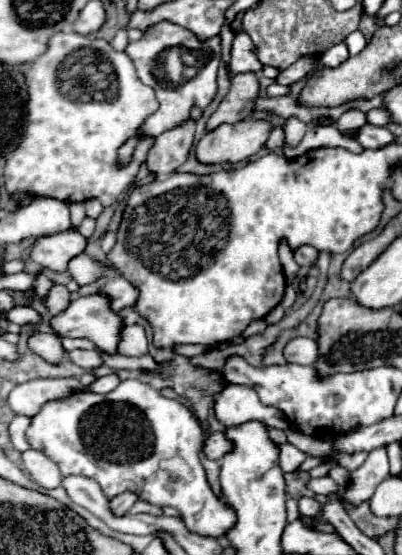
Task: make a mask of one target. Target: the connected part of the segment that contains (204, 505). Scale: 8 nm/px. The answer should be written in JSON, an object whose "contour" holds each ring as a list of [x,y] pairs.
{"contour":[[[122,380],[118,388],[108,394],[76,392],[64,400],[48,402],[32,418],[26,438],[32,448],[42,450],[60,466],[62,476],[80,474],[92,478],[102,486],[106,498],[132,490],[150,504],[174,506],[180,510],[188,530],[206,538],[226,536],[226,532],[236,526],[236,510],[214,494],[200,464],[198,454],[202,448],[204,430],[184,404],[160,396],[160,392],[140,380]]]}

